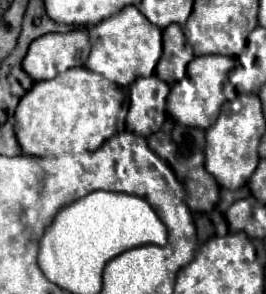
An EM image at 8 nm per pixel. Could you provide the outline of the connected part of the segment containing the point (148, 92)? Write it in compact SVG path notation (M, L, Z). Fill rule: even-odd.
M156 76L138 78L130 86L126 130L144 138L158 132L166 119L166 96L169 92L170 86Z

